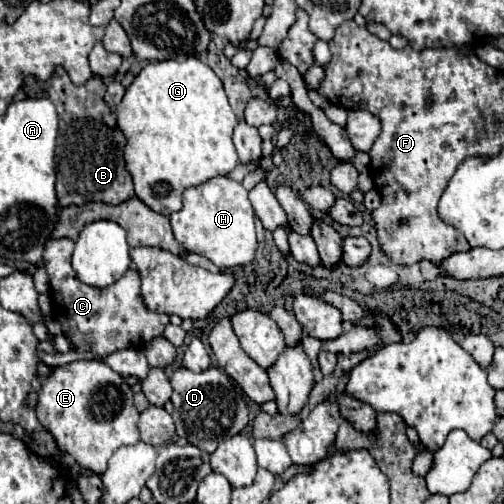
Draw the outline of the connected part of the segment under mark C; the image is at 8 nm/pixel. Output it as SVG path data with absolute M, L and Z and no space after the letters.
M68 238L46 242L44 250L44 268L50 276L50 298L54 304L54 320L60 322L64 338L70 342L76 352L92 352L98 360L104 360L108 354L126 348L142 348L152 338L164 334L166 324L170 322L166 314L158 314L146 308L140 294L140 274L130 268L118 282L106 288L94 288L78 280L70 260L72 260L74 242Z

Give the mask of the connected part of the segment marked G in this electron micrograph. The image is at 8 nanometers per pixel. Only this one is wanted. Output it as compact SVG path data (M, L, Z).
M190 56L182 62L162 60L144 66L134 82L128 86L114 114L118 120L118 128L126 138L124 162L126 170L134 178L136 196L158 214L170 216L172 212L178 212L182 208L182 192L186 188L198 186L220 174L228 174L238 164L236 148L232 142L232 130L238 120L228 104L220 78L196 56Z

